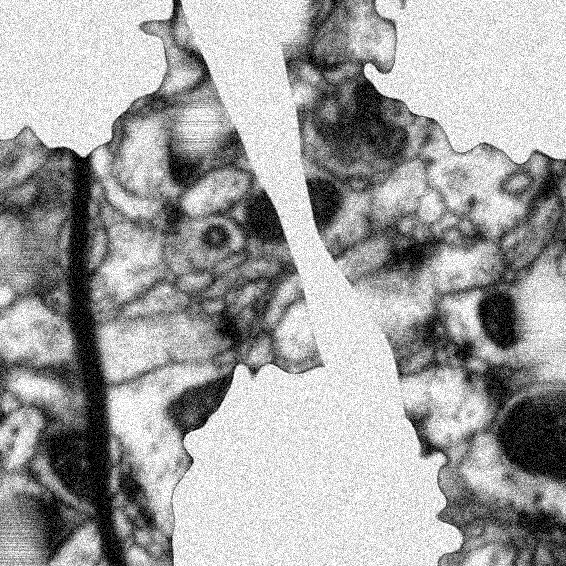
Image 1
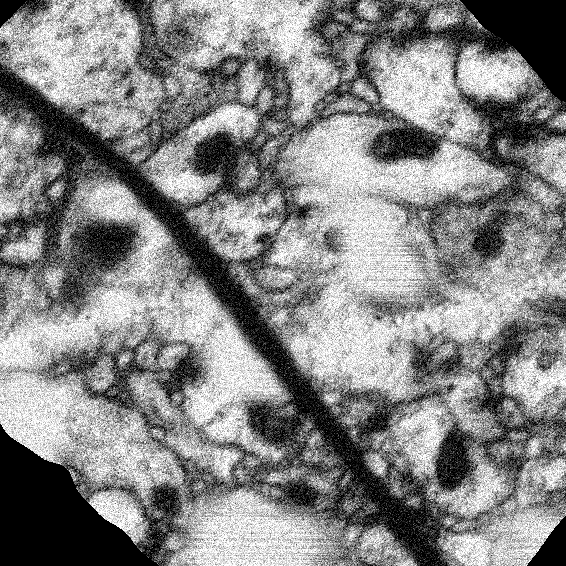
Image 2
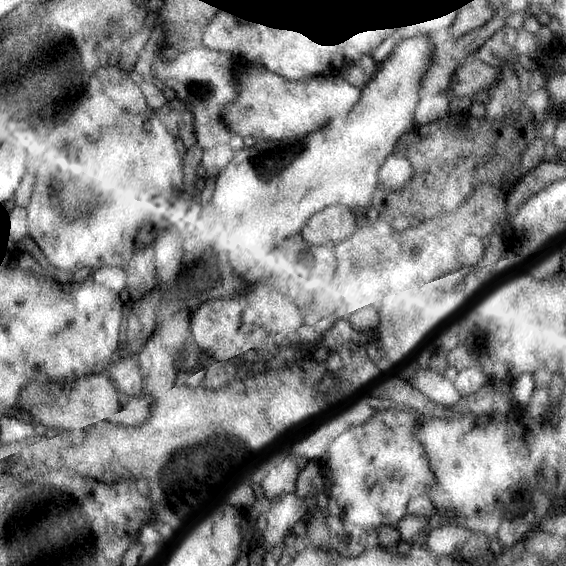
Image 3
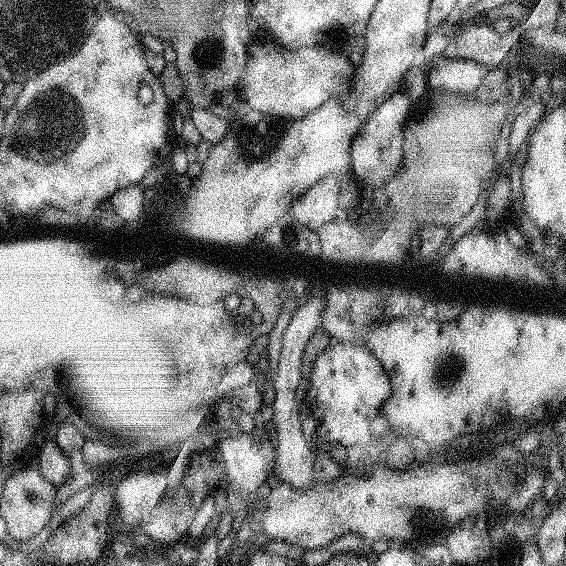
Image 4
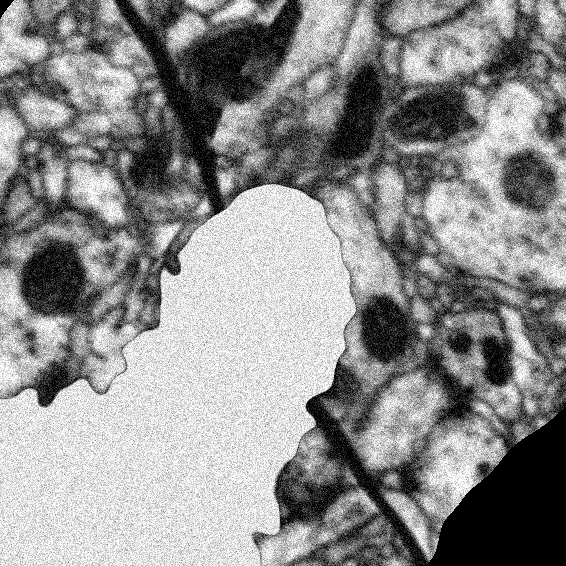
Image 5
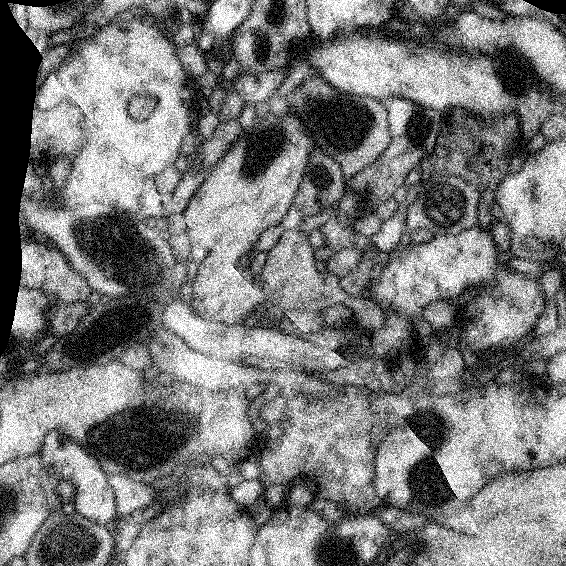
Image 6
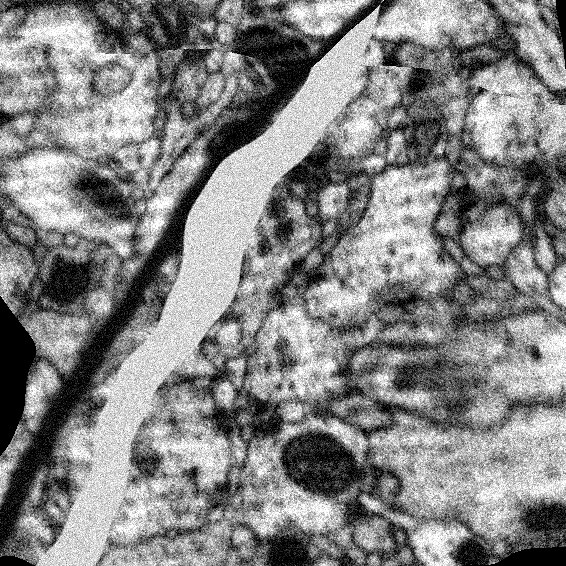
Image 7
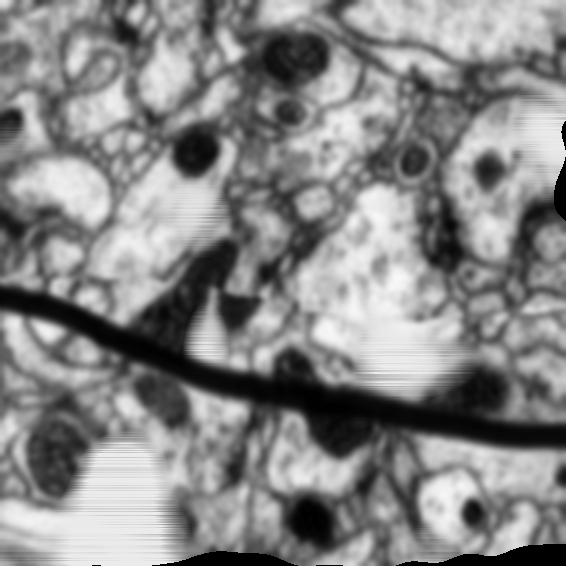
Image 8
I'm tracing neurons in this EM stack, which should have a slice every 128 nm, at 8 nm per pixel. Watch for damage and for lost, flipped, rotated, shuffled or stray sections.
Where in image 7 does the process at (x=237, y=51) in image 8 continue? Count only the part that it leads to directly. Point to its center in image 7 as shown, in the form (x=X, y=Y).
(x=180, y=132)

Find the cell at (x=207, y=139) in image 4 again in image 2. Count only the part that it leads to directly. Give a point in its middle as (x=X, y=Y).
(x=347, y=104)

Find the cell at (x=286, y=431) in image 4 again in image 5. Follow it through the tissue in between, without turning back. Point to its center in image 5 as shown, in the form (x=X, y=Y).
(x=42, y=112)

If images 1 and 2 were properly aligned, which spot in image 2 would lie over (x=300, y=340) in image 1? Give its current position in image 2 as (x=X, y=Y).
(x=340, y=375)

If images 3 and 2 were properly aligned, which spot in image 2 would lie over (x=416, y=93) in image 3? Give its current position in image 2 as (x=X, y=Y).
(x=543, y=191)

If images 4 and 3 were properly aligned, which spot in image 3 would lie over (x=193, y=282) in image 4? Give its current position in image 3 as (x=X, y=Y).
(x=271, y=376)

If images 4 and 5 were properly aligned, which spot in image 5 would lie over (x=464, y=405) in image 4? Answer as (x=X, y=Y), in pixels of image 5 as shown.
(x=12, y=282)

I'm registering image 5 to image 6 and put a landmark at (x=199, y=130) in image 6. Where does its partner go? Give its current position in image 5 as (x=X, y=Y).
(x=429, y=261)

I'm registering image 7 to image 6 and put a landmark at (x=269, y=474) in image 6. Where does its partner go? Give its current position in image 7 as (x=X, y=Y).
(x=247, y=393)

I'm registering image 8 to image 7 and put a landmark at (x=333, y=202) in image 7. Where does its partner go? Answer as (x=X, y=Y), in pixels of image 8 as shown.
(x=313, y=202)

